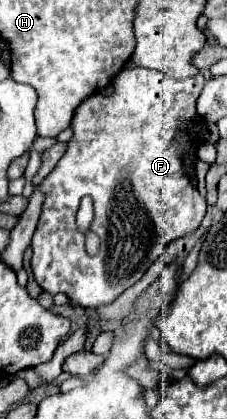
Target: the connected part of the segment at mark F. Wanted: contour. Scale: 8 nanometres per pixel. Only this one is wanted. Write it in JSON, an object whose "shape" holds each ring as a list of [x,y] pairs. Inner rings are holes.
{"shape":[[[123,69],[113,81],[113,93],[103,97],[95,93],[77,107],[71,127],[73,139],[67,145],[65,155],[55,169],[43,179],[41,191],[45,191],[43,213],[33,235],[33,259],[31,269],[35,281],[47,293],[65,293],[71,305],[83,309],[99,309],[113,303],[125,289],[135,285],[151,263],[157,261],[165,249],[163,241],[173,241],[195,231],[205,215],[205,197],[191,185],[183,171],[181,155],[183,143],[193,139],[189,125],[197,121],[195,101],[205,85],[203,75],[195,75],[185,81],[167,77],[157,69]],[[89,195],[95,207],[95,219],[91,231],[99,237],[99,253],[87,255],[85,235],[75,229],[75,215],[81,197]]]}

